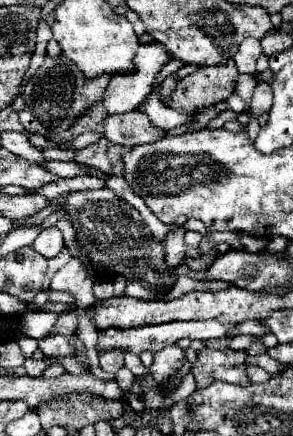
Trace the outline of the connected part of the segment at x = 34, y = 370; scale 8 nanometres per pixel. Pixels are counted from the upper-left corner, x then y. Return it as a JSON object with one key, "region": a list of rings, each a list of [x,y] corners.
{"region":[[[27,358],[23,366],[27,371],[27,375],[31,377],[40,377],[41,374],[53,363],[54,358],[43,358],[41,360],[35,360],[33,358]]]}

